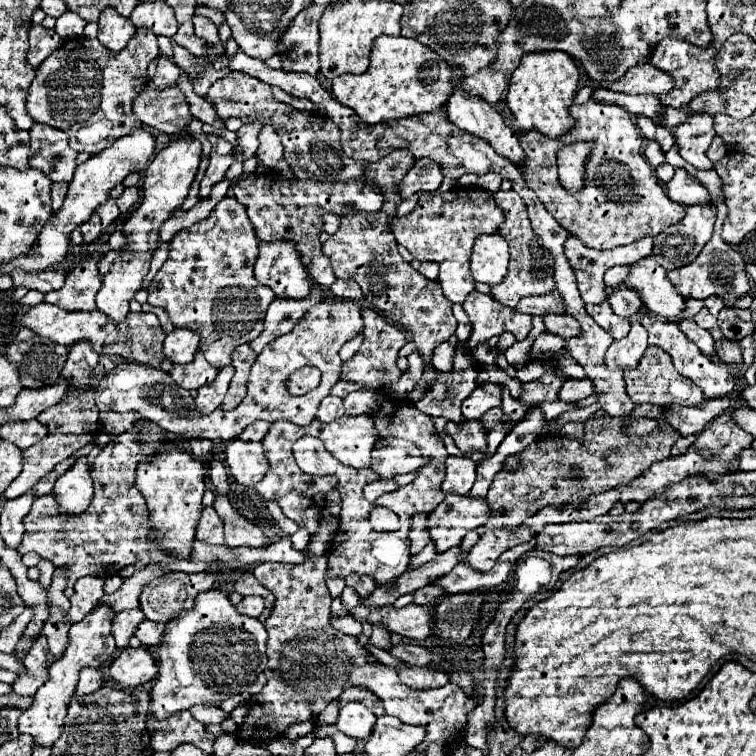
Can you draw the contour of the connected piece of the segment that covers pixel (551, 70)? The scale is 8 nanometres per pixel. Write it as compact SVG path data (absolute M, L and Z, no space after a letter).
M543 51L523 55L521 65L513 71L507 89L507 107L513 113L513 129L517 133L539 131L551 139L565 137L577 123L569 113L577 87L579 87L579 69L567 53Z

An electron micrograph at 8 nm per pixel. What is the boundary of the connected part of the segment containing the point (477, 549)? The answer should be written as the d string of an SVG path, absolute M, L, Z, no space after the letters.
M519 527L517 531L509 531L509 529L493 529L481 535L481 539L477 541L477 545L471 549L467 563L471 563L471 567L475 571L489 571L497 557L521 543L527 543L535 537L535 533L527 527Z

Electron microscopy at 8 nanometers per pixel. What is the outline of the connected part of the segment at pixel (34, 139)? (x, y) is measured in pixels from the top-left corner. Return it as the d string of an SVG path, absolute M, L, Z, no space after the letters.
M35 123L31 135L31 167L41 169L51 181L71 181L75 173L75 157L67 143L67 135L61 129L53 129L43 123Z

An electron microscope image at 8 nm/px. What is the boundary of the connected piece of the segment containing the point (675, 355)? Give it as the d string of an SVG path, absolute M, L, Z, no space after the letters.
M643 313L639 321L641 321L643 327L649 331L649 345L659 345L663 351L667 351L667 353L671 355L671 359L673 359L675 369L679 369L681 375L689 377L689 379L703 391L705 397L711 397L711 399L713 399L713 397L725 397L725 395L733 389L735 379L733 379L729 367L727 367L725 363L721 363L721 361L713 361L711 357L703 355L703 353L699 351L699 347L697 347L691 339L687 339L687 337L681 333L681 329L679 329L677 323L663 321L663 319L659 319L659 317L651 315L651 313Z

